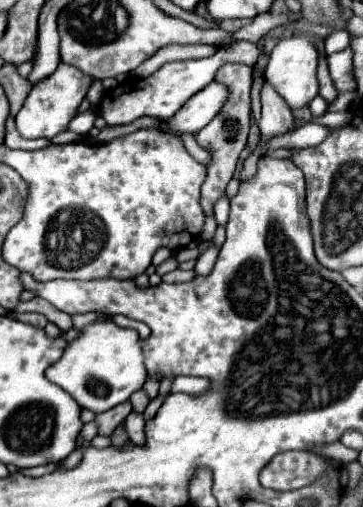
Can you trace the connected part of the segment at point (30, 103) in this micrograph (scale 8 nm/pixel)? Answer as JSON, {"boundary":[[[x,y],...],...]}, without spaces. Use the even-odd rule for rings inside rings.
{"boundary":[[[60,63],[50,77],[38,81],[32,87],[32,91],[26,97],[22,109],[18,111],[18,115],[16,115],[16,127],[18,127],[20,135],[26,137],[26,139],[38,139],[38,137],[52,139],[58,133],[66,131],[68,123],[78,113],[78,107],[80,107],[82,99],[86,97],[86,93],[88,93],[88,89],[90,89],[92,83],[94,83],[94,77],[84,75],[78,67],[72,67],[68,63]]]}

